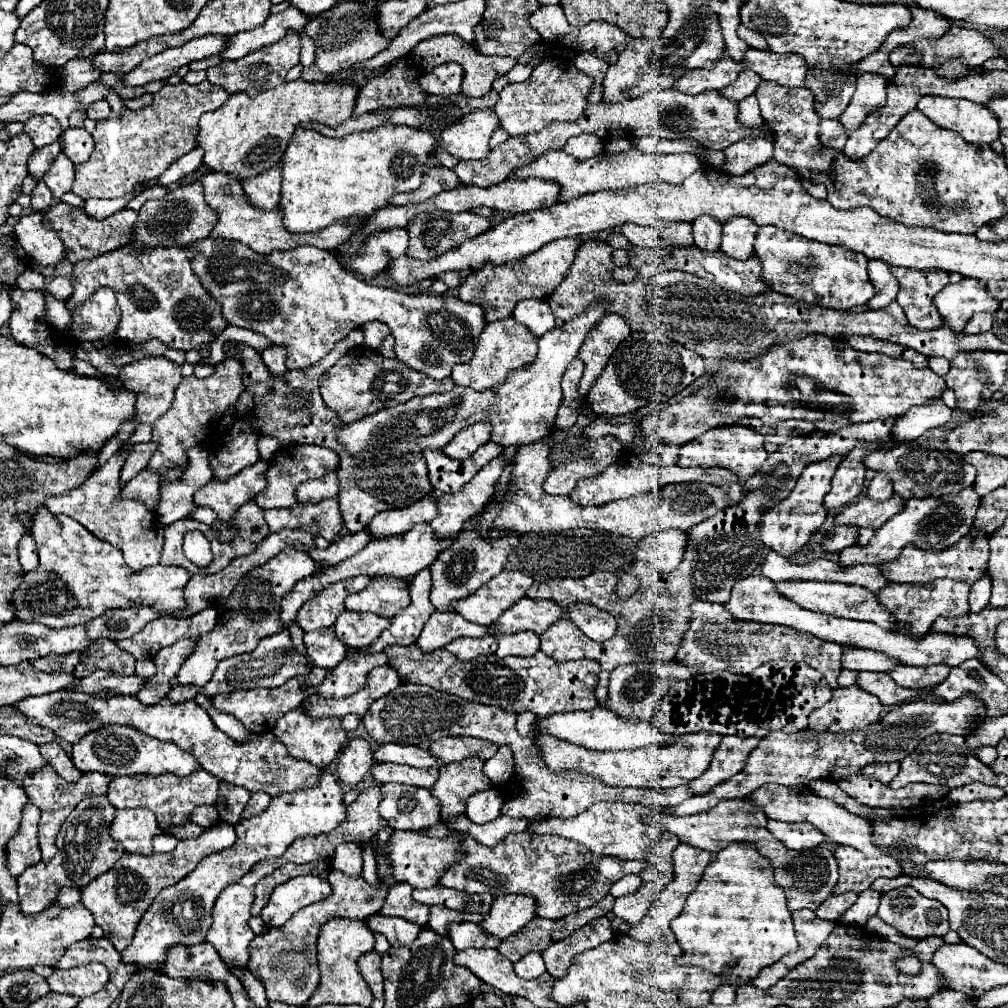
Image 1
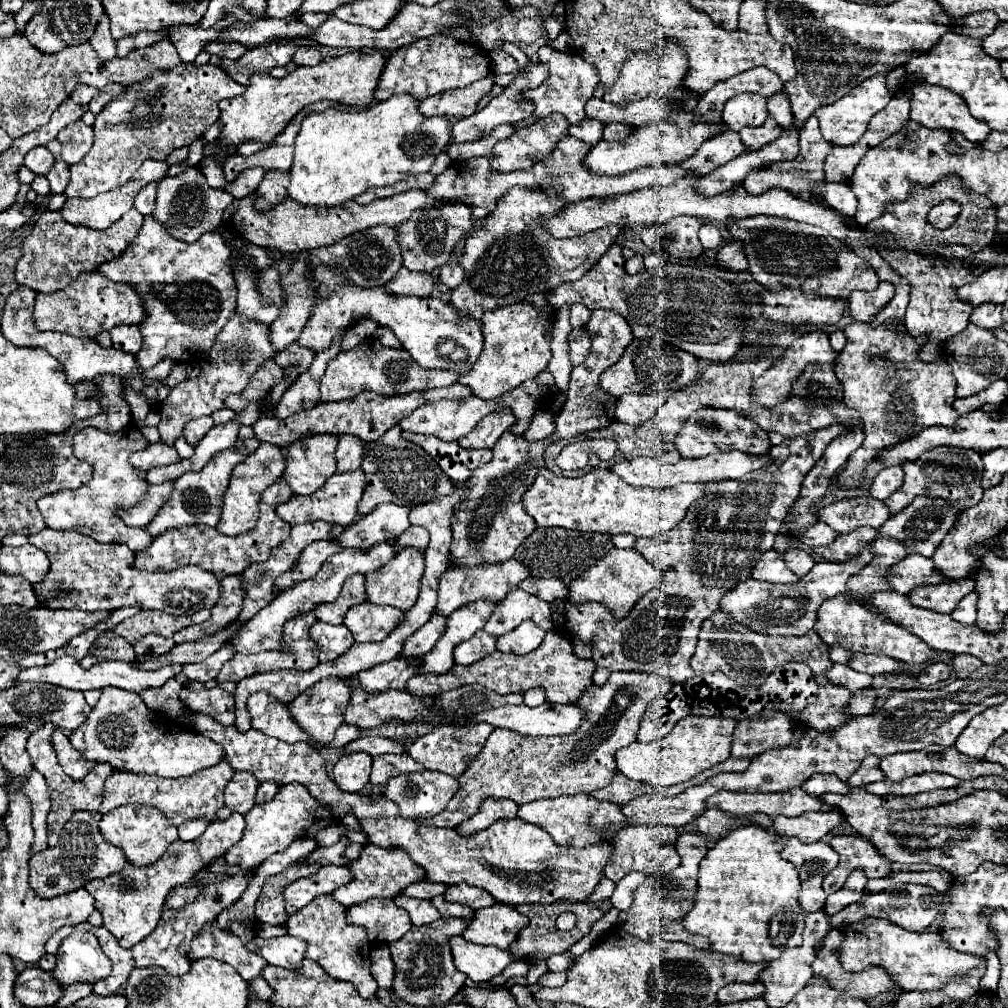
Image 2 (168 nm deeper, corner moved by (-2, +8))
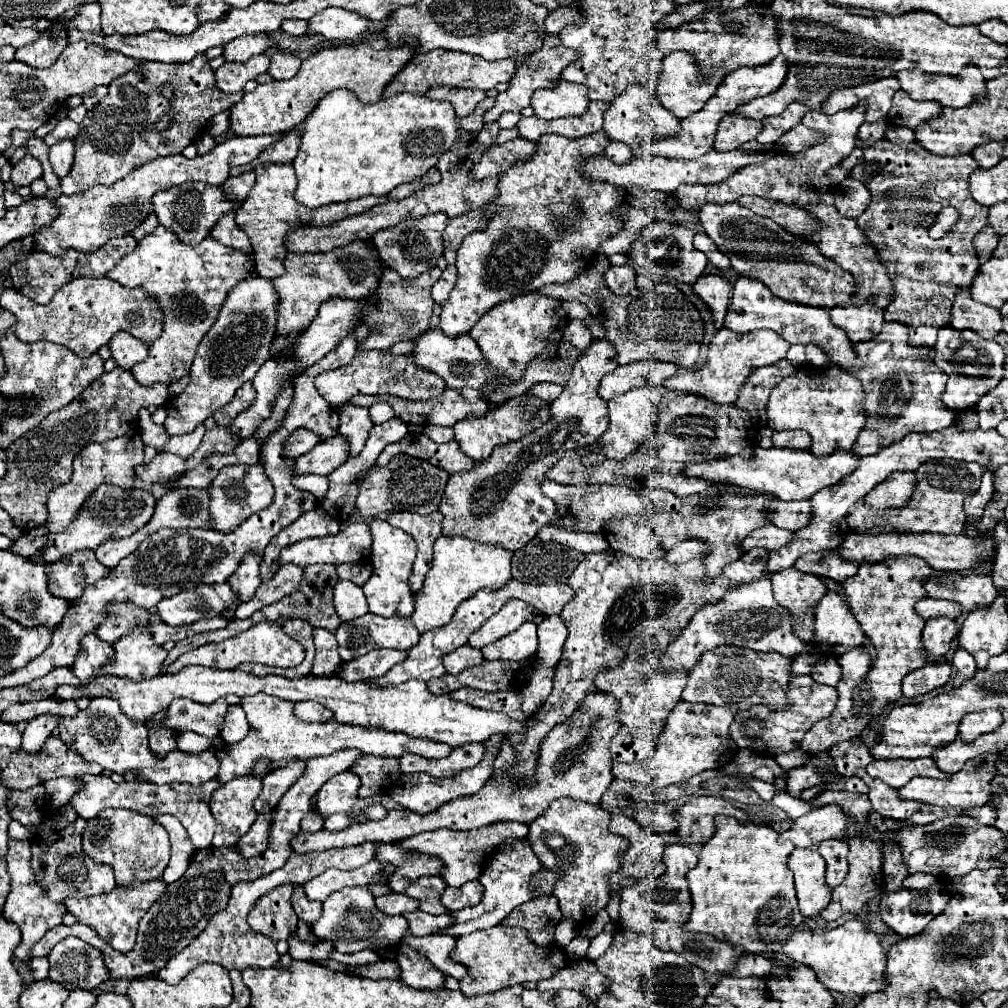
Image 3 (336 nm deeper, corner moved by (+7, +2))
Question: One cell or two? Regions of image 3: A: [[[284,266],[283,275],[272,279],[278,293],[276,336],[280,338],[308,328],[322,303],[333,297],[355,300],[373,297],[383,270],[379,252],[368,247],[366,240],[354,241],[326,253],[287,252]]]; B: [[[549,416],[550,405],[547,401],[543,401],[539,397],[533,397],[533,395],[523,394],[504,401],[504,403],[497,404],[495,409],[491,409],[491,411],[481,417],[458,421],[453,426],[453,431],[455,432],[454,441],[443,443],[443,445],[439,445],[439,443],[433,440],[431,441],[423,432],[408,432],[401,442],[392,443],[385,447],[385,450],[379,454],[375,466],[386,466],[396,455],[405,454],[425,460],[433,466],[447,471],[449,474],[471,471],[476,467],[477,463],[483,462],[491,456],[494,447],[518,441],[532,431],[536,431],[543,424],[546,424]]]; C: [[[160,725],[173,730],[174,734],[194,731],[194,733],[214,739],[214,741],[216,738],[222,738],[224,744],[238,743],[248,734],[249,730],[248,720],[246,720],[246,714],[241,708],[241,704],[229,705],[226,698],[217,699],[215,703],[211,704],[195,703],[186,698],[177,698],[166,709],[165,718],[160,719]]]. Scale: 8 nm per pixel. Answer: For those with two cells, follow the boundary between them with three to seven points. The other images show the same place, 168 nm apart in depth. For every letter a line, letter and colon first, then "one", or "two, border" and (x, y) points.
A: one
B: two, border (454, 439), (458, 446), (477, 462)
C: two, border (229, 705), (223, 717), (223, 724), (219, 733), (220, 737)

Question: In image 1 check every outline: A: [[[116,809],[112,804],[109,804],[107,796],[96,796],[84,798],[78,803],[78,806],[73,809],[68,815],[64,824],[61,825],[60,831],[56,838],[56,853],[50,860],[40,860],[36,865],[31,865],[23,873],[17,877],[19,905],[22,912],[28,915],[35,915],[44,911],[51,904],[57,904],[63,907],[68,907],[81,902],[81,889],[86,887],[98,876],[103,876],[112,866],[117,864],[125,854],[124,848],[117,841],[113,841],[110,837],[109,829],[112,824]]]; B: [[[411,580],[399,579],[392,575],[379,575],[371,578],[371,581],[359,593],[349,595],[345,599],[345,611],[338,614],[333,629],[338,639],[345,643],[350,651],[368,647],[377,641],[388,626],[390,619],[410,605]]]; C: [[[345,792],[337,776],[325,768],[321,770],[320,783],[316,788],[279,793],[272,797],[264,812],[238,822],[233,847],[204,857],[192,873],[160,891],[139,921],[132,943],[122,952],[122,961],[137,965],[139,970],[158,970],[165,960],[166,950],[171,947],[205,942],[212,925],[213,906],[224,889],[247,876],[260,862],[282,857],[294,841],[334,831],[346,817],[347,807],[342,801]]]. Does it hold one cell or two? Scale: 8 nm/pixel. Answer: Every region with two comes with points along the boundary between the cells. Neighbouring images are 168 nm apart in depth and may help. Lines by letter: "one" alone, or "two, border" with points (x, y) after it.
A: two, border (80, 890), (76, 887), (63, 887), (53, 901), (54, 903)
B: two, border (345, 610), (373, 612), (389, 619)
C: one

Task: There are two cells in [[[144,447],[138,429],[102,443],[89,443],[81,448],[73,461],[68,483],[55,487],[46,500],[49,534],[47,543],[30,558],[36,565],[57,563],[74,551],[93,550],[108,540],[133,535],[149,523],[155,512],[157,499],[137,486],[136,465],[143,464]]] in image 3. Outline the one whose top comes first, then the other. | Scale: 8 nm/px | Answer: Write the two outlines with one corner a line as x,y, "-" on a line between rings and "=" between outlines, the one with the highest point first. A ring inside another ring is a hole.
136,429
116,439
109,439
102,443
89,443
81,448
73,461
73,471
69,482
55,487
46,500
48,514
46,525
49,532
64,531
76,519
77,512
80,512
89,495
100,485
110,484
127,489
135,486
137,483
135,467
143,464
144,447
140,432
=
102,484
85,501
76,519
64,531
49,532
47,543
30,558
36,565
57,563
74,551
93,550
108,540
123,539
133,535
138,529
149,523
155,512
157,499
140,486
124,488

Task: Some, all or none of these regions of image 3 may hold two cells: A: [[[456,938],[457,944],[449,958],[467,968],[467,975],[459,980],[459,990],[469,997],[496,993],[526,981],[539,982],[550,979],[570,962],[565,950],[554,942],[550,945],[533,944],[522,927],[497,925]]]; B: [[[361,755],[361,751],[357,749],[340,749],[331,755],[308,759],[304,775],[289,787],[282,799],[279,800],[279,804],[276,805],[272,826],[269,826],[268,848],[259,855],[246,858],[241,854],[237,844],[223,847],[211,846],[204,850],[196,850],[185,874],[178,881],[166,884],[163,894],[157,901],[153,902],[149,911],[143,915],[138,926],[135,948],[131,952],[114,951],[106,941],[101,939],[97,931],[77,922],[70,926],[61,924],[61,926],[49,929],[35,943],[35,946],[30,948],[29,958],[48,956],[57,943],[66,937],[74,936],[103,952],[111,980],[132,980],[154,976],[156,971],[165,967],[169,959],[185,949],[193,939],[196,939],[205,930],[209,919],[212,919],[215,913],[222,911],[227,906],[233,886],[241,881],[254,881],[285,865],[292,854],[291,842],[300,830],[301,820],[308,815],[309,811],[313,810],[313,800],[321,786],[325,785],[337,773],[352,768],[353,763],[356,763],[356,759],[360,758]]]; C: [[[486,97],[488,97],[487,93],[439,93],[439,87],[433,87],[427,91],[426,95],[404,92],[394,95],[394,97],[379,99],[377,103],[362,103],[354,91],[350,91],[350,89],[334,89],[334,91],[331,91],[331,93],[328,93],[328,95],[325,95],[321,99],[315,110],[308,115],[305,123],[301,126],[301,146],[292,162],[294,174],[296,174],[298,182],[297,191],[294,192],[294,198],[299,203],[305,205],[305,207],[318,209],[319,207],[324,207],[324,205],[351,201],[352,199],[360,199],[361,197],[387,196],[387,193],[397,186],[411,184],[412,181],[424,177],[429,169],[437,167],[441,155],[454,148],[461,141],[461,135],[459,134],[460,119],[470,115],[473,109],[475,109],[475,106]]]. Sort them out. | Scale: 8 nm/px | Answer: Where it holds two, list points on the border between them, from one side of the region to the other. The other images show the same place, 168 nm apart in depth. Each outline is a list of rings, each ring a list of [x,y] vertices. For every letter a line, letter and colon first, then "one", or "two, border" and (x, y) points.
A: one
B: one
C: two, border (425, 95), (431, 99), (446, 100), (453, 107), (459, 120)

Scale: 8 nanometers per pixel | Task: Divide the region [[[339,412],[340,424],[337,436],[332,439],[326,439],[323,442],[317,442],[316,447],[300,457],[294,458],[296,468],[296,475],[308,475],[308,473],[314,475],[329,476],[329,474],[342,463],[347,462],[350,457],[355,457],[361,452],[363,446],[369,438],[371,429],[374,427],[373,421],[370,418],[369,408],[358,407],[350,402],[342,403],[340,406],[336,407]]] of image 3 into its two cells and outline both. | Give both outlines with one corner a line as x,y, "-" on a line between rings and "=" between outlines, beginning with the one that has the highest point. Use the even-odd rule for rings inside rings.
345,402
336,409
340,418
338,434
344,435
348,439
350,457
355,457
365,446
370,431
374,427
369,408
=
337,434
332,439
317,442
311,451
294,458
294,468
298,476
308,473
329,476
347,459
350,459
349,441
344,435

